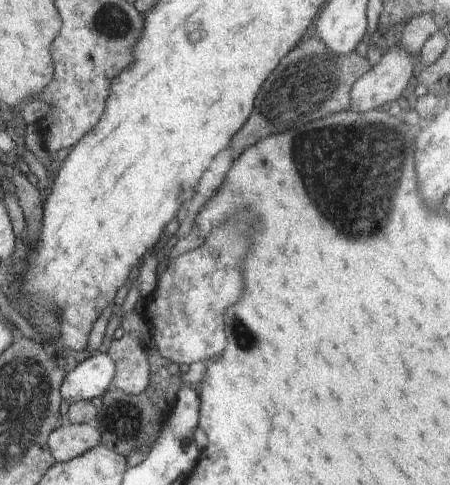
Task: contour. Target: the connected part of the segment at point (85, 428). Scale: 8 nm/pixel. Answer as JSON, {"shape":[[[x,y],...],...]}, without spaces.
{"shape":[[[71,423],[52,430],[48,436],[48,446],[55,462],[64,464],[100,445],[101,438],[95,423]]]}

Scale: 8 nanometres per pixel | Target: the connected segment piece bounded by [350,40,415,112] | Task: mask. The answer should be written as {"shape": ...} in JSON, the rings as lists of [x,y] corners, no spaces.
{"shape":[[[392,41],[389,49],[374,66],[362,78],[359,78],[350,90],[350,109],[354,112],[368,112],[368,110],[381,109],[387,107],[392,100],[401,99],[402,92],[406,90],[408,82],[414,73],[414,54],[410,54],[406,48],[402,48],[399,43]]]}

